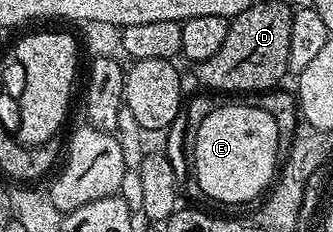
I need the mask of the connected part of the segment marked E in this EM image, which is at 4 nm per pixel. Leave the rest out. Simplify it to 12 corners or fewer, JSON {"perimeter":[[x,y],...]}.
{"perimeter":[[218,107],[190,149],[196,185],[255,202],[278,172],[278,123]]}

